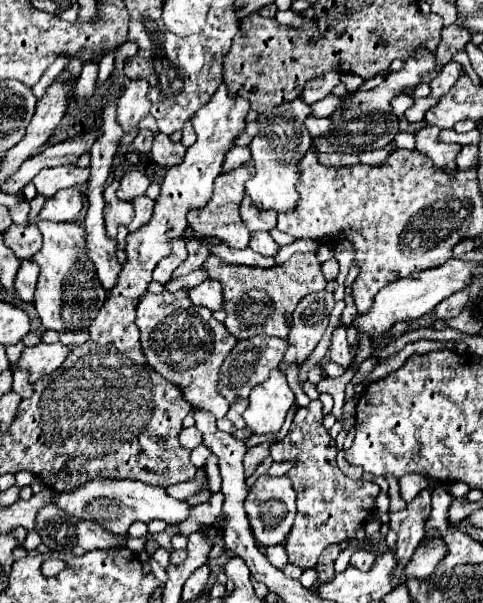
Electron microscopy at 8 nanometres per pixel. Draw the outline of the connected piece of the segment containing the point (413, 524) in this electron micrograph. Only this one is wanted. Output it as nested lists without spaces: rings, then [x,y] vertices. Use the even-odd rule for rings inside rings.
[[[429,488],[421,490],[415,496],[415,500],[411,500],[407,504],[405,510],[391,514],[389,526],[399,536],[397,550],[395,550],[395,558],[397,558],[399,566],[395,570],[395,576],[401,576],[401,572],[407,566],[409,558],[413,556],[415,548],[425,538],[425,522],[429,520],[429,514],[431,514],[431,490]]]

